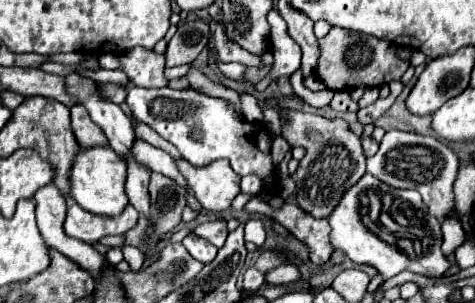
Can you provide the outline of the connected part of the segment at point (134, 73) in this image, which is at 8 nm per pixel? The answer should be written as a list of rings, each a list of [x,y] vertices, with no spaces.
[[[134,47],[126,53],[116,55],[122,71],[130,77],[134,85],[142,87],[164,87],[168,81],[164,79],[164,55],[146,47]]]

